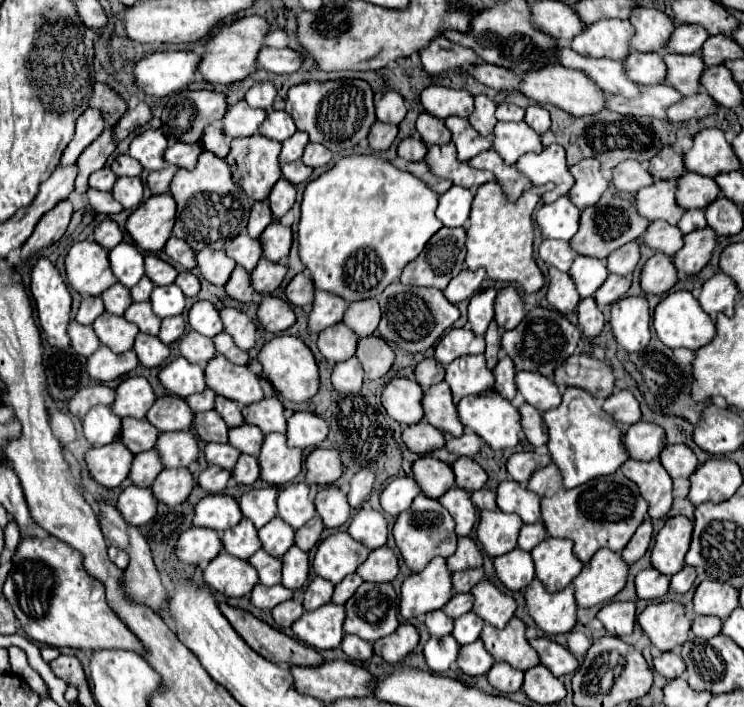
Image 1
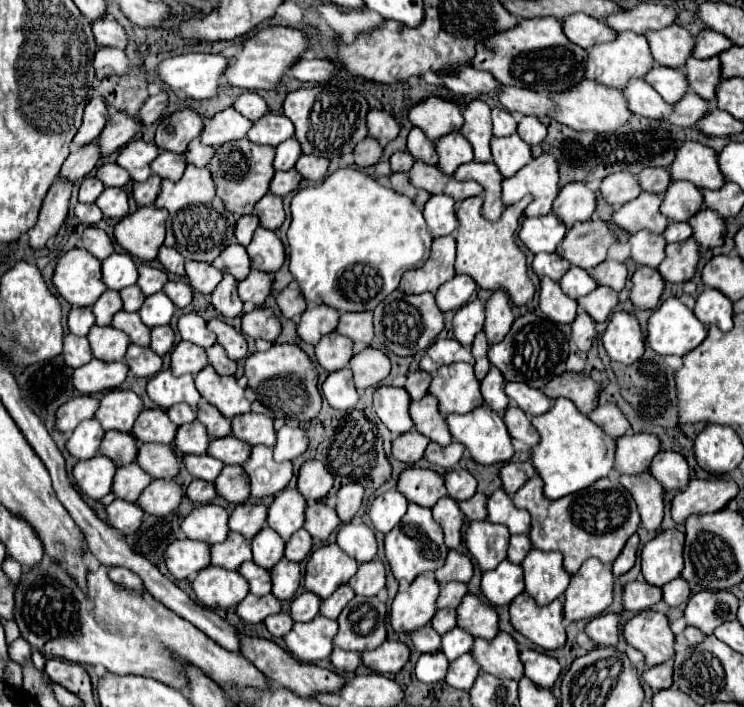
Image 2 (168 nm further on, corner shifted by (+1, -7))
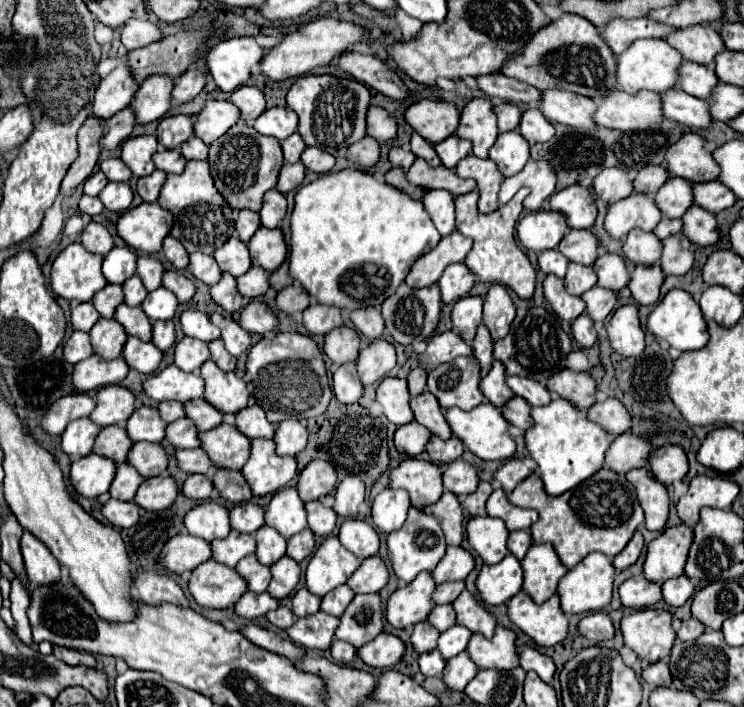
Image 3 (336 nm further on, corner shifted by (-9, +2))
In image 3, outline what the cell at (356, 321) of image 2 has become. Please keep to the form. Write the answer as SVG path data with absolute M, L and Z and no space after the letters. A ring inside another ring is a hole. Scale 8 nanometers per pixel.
M356 309L350 313L350 319L356 331L368 339L378 339L384 331L384 319L378 309Z

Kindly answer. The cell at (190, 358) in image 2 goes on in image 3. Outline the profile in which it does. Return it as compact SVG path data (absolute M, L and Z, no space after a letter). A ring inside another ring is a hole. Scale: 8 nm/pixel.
M184 337L174 347L174 365L182 371L196 371L208 357L208 343L196 341L192 337Z

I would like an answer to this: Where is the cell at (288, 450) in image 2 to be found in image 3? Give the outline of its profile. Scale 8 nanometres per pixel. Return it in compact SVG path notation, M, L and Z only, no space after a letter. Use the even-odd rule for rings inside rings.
M286 419L278 425L274 443L276 443L276 453L278 455L296 455L306 447L308 431L300 421L296 419Z

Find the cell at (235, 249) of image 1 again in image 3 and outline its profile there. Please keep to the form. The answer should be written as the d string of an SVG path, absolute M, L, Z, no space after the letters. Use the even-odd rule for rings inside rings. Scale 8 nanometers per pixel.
M230 237L220 249L216 249L214 259L216 259L216 263L220 265L222 271L228 271L234 277L244 275L252 265L246 243L242 243L236 237Z

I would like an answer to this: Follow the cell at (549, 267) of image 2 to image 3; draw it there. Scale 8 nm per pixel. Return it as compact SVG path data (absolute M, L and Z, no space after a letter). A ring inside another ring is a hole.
M558 249L544 251L544 253L538 253L538 267L546 275L564 277L566 275L566 267L568 267L568 259Z

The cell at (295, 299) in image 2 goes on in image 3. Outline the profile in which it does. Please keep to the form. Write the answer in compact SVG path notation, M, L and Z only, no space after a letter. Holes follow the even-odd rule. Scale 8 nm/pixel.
M294 283L276 295L276 305L280 311L294 315L298 311L304 311L310 305L310 297L308 297L308 293L304 293L302 285Z

